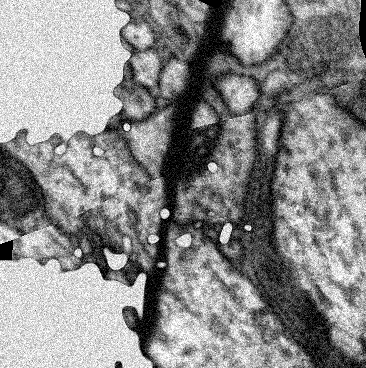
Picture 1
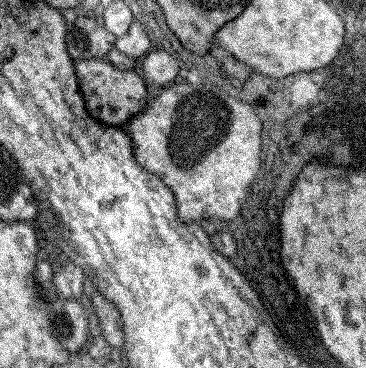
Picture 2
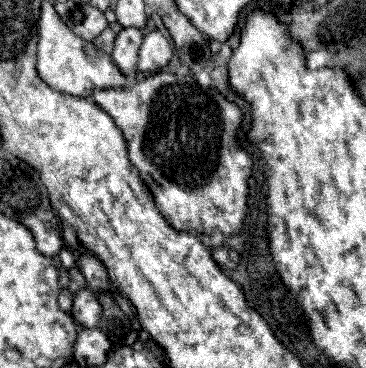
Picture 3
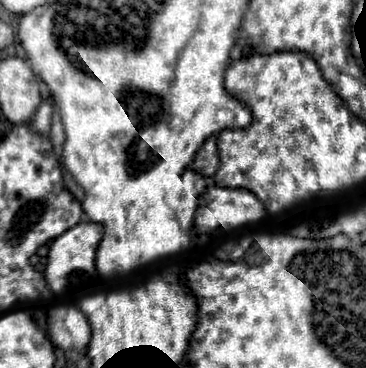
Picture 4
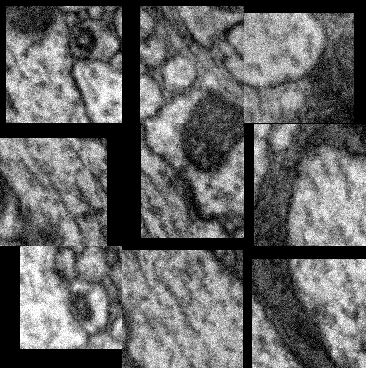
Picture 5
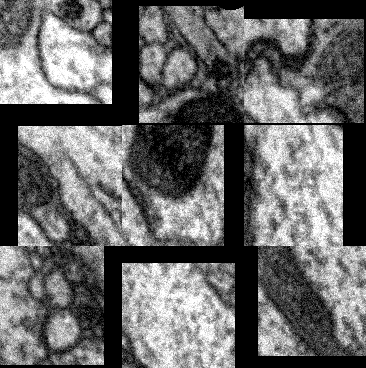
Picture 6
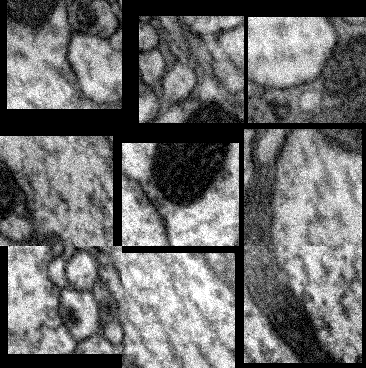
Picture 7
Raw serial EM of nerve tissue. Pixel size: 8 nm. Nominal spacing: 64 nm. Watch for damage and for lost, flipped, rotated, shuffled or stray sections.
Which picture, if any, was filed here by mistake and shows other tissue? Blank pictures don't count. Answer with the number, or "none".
4

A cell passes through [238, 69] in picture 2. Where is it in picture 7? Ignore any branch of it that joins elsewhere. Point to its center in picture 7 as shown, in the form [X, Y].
[227, 73]

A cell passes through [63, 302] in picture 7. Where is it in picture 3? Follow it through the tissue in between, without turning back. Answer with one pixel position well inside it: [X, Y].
[93, 346]

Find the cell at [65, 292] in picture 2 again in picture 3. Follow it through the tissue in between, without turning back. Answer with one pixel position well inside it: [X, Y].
[87, 310]

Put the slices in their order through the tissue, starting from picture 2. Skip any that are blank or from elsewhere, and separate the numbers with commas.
2, 5, 7, 1, 6, 3

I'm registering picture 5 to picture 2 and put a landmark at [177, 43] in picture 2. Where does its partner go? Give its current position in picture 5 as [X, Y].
[194, 49]

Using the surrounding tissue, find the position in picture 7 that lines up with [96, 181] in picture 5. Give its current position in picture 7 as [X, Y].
[101, 179]

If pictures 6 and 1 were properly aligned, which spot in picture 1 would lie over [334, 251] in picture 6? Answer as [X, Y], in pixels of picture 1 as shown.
[317, 253]

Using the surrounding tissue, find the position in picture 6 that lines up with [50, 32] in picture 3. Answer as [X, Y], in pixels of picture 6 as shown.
[47, 24]

